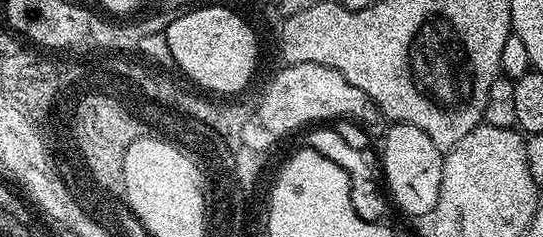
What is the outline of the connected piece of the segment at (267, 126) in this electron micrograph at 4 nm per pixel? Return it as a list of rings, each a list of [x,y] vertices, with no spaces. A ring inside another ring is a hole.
[[[289,64],[273,78],[265,90],[261,103],[252,107],[252,114],[243,127],[242,140],[247,148],[260,152],[269,146],[277,134],[291,132],[297,122],[311,120],[314,124],[324,123],[324,118],[358,118],[365,126],[386,125],[387,119],[374,102],[365,95],[363,88],[355,88],[339,72],[323,64]]]

